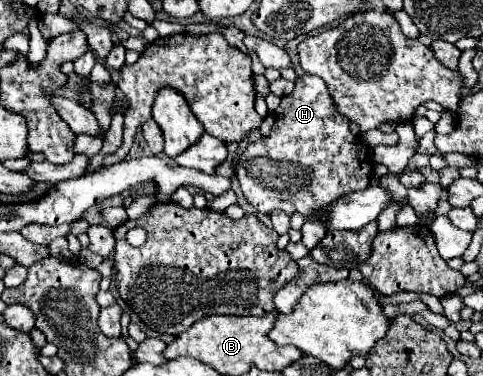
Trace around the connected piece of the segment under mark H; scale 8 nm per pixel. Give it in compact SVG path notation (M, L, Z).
M302 75L296 81L294 91L282 97L280 107L276 109L274 131L246 147L240 163L236 165L236 175L248 203L256 211L270 213L280 209L288 215L300 213L306 221L314 221L314 211L322 211L322 207L330 207L334 199L350 195L350 191L364 189L370 183L372 153L368 145L350 131L350 121L334 107L326 83L316 75Z

